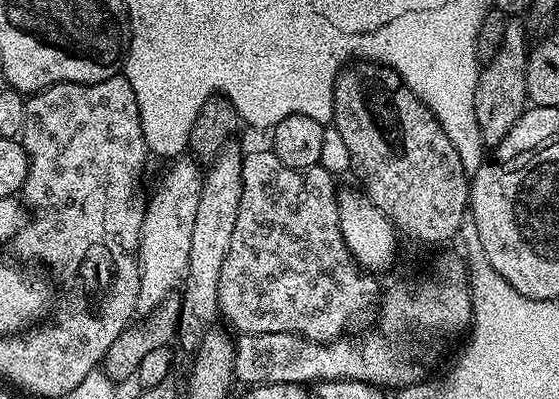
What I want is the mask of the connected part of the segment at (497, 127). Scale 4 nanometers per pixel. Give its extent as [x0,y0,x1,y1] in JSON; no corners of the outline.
[474,18,528,147]

